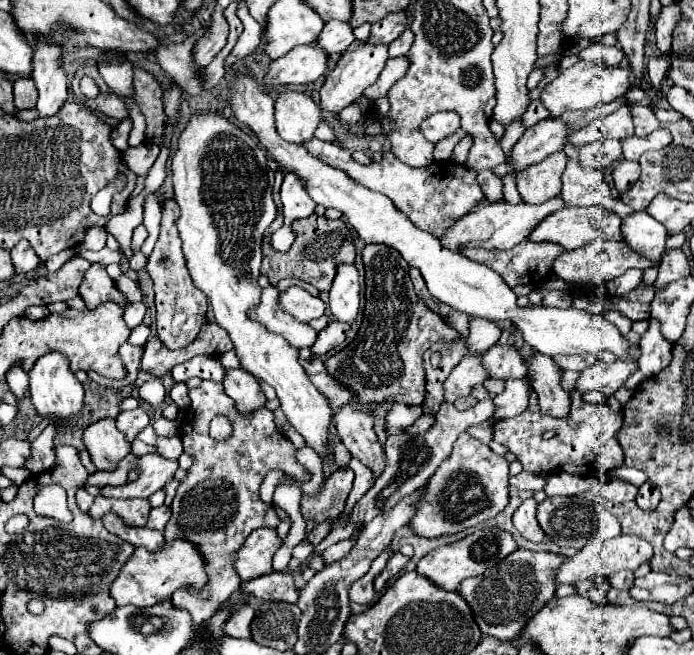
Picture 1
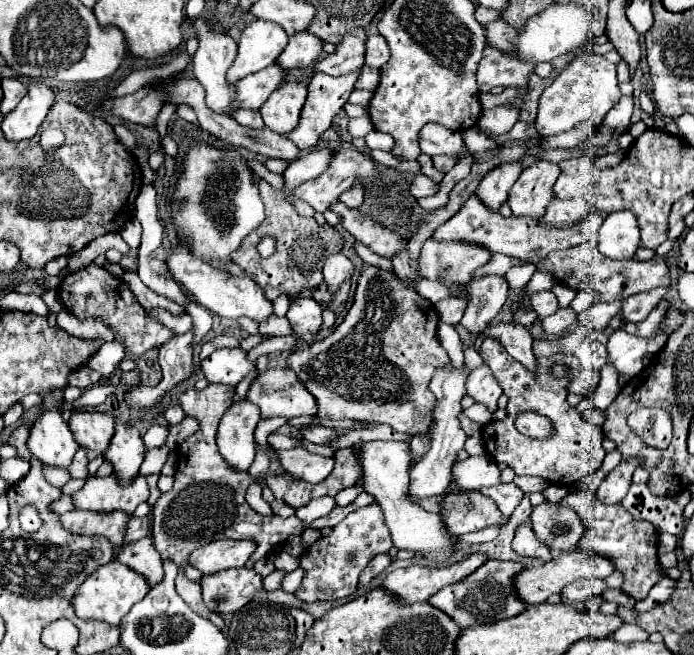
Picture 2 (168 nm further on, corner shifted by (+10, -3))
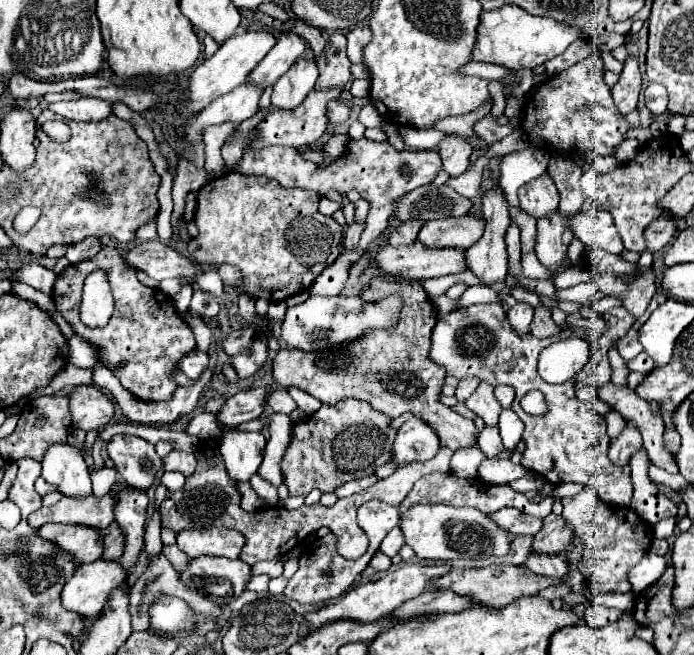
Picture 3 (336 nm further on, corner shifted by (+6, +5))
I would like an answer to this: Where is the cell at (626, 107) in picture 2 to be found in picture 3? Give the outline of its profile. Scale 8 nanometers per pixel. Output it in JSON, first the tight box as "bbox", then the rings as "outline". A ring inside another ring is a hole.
{"bbox":[611,34,641,116],"outline":[[[625,34],[625,48],[629,56],[625,60],[625,68],[621,72],[621,80],[611,88],[615,104],[619,112],[625,116],[637,108],[637,98],[641,92],[641,72],[639,72],[639,46],[631,42],[631,34]]]}

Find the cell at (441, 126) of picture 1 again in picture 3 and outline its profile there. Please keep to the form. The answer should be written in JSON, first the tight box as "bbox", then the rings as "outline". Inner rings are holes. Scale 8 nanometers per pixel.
{"bbox":[439,134,473,176],"outline":[[[445,134],[445,138],[439,142],[439,154],[443,160],[443,168],[449,172],[449,176],[459,176],[469,166],[469,156],[473,152],[473,146],[465,142],[457,134]]]}

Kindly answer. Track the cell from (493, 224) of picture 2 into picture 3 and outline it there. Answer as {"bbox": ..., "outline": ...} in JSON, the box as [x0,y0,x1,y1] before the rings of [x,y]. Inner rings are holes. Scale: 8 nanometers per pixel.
{"bbox":[417,214,485,248],"outline":[[[465,214],[463,218],[447,216],[439,220],[425,222],[417,240],[433,248],[469,248],[473,246],[485,230],[485,218],[475,214]]]}

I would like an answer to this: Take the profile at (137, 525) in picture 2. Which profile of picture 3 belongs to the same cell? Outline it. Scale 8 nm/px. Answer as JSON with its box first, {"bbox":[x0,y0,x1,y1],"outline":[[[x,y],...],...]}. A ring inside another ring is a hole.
{"bbox":[103,522,125,560],"outline":[[[113,522],[103,530],[103,534],[105,534],[103,558],[105,560],[119,560],[121,554],[125,552],[125,532],[121,530],[121,526],[117,522]]]}

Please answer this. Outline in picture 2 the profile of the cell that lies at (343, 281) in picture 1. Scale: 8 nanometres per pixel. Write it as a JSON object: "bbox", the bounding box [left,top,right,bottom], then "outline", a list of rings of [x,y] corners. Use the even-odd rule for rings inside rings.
{"bbox":[323,252,353,292],"outline":[[[343,252],[333,254],[333,256],[327,258],[323,274],[325,274],[327,288],[331,292],[337,292],[337,288],[341,286],[341,282],[345,282],[347,278],[351,278],[351,274],[353,274],[353,262]]]}

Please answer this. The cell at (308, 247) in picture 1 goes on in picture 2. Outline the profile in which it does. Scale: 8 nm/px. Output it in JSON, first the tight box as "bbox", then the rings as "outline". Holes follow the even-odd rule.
{"bbox":[233,182,343,300],"outline":[[[259,182],[259,194],[265,204],[265,220],[255,232],[249,232],[245,242],[233,252],[233,262],[243,268],[243,272],[253,278],[265,292],[265,298],[275,300],[281,294],[295,296],[307,286],[323,284],[323,264],[331,254],[341,252],[343,238],[333,226],[321,226],[315,218],[303,218],[293,210],[293,204],[285,202],[281,190],[269,188],[269,184]],[[261,238],[275,238],[275,254],[271,258],[263,258],[257,250]]]}

